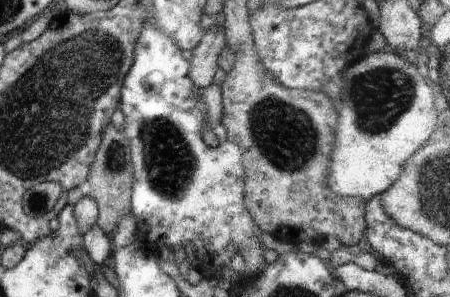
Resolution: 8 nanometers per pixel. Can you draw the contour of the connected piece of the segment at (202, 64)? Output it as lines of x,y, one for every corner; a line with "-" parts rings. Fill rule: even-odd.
212,26
205,31
199,45
193,50
189,78
196,88
206,88
213,82
218,70
218,56
226,47
223,30

